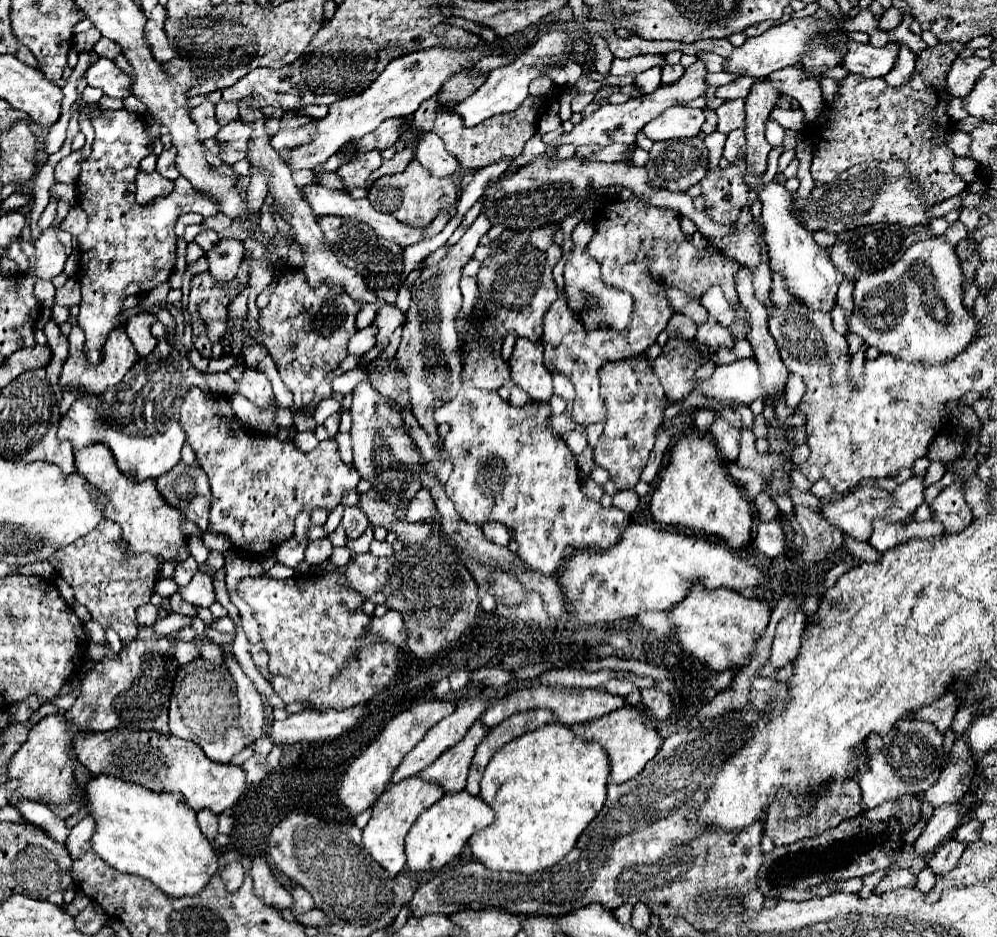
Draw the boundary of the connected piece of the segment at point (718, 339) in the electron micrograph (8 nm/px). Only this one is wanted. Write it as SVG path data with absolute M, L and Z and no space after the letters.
M708 317L706 323L700 323L698 325L698 331L696 331L696 339L712 349L718 349L720 345L722 347L732 347L734 345L734 339L732 339L732 333L724 327L720 327L716 323L714 317Z

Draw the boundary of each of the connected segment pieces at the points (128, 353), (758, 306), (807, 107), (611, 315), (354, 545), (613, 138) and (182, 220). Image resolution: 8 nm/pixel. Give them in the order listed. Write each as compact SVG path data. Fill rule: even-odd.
M78 325L72 327L68 341L70 341L70 355L68 355L64 369L62 369L62 375L60 375L60 387L82 387L82 391L90 391L92 395L96 395L96 393L102 393L108 387L116 385L128 373L128 369L138 361L138 353L136 353L134 343L130 341L130 337L126 333L126 327L116 327L110 333L106 347L104 347L104 359L98 365L92 365L86 361L86 355L82 351L84 335L82 335L82 329Z
M740 267L738 273L734 275L734 279L736 279L736 291L738 291L740 307L748 315L748 327L750 327L748 341L754 349L754 359L760 365L760 371L764 377L764 387L772 393L782 391L788 373L786 373L786 367L780 359L776 341L772 339L772 335L768 331L766 307L762 303L758 303L758 299L754 295L752 269Z
M794 65L790 69L788 67L780 69L780 71L772 73L768 79L772 79L774 85L778 85L780 93L794 97L802 105L806 123L808 123L808 119L812 121L816 117L816 113L822 107L822 95L818 89L820 85L816 79L808 79L798 65Z
M580 221L572 231L572 255L566 261L564 267L564 295L568 301L568 307L578 315L578 321L586 327L586 331L598 329L598 327L614 327L616 331L626 331L630 317L632 317L632 305L628 293L618 291L614 287L606 287L606 283L600 277L600 263L588 255L584 249L592 239L595 232L594 225L587 221Z
M372 525L368 527L368 531L362 535L362 537L358 537L358 539L348 539L348 543L346 543L346 547L348 547L348 551L350 551L350 555L354 557L354 555L360 555L360 553L368 553L368 547L370 547L370 543L372 543Z
M698 59L694 65L690 65L686 69L682 79L678 79L672 85L662 85L654 93L630 99L628 103L622 103L622 105L612 105L612 103L602 105L596 113L592 113L590 117L582 119L570 133L564 133L558 143L560 145L564 145L564 143L572 143L572 145L584 145L584 143L598 143L598 145L634 143L636 135L640 133L640 129L648 121L656 119L660 113L664 113L668 107L674 107L674 105L680 105L680 103L688 103L688 101L694 101L694 99L702 97L708 91L708 87L710 87L710 85L706 85L706 75L708 75L706 61Z
M187 213L180 216L176 225L175 225L175 233L177 235L178 240L180 238L184 238L185 228L192 224L201 224L204 222L204 218L196 213Z

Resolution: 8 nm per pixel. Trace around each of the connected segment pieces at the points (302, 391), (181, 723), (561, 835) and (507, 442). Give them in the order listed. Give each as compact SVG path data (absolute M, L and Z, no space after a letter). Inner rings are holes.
M286 271L280 279L278 279L278 287L270 299L270 303L259 313L260 335L256 337L256 341L270 351L280 379L284 381L284 385L292 391L294 395L294 405L296 407L304 407L308 403L312 403L314 399L314 391L316 387L322 383L322 379L326 377L328 371L338 369L338 365L342 363L342 359L348 355L346 345L350 341L350 337L356 333L356 325L354 325L354 317L356 313L362 309L362 303L350 299L340 287L330 287L330 285L322 285L320 289L310 289L304 271Z
M190 663L178 669L174 691L170 695L170 731L174 737L194 741L208 759L228 763L246 745L246 735L238 727L238 695L236 683L226 667L210 663Z
M548 723L540 729L512 739L490 759L484 777L480 781L480 797L494 809L496 819L486 829L474 833L468 839L468 847L484 867L494 871L534 875L550 863L558 863L570 847L574 847L578 835L588 827L594 815L606 801L608 783L608 757L598 743L578 739L570 727L560 723Z
M466 379L458 395L450 403L438 407L438 411L434 413L436 423L450 425L450 433L444 439L444 447L452 455L454 471L446 481L444 491L456 505L456 513L466 523L504 523L510 531L514 531L520 559L532 569L552 575L560 565L566 547L580 551L610 549L624 531L626 513L618 507L604 509L600 503L584 499L584 493L580 491L580 473L576 457L572 455L564 439L548 429L548 417L548 403L530 401L522 409L512 407L498 395L498 391L478 391L472 379Z

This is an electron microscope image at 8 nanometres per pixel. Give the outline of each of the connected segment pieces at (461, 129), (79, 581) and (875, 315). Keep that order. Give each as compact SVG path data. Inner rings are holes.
M434 95L426 103L422 103L418 107L418 111L412 115L414 129L418 129L418 131L440 131L440 137L444 139L444 143L448 143L448 153L452 157L456 157L464 169L482 169L482 167L496 163L504 157L516 157L522 153L524 143L536 133L538 119L544 113L544 99L528 97L520 105L520 109L516 109L514 113L494 115L494 117L486 119L486 123L480 123L476 127L464 127L462 119L456 113L452 113L452 107L454 107L452 103L442 105Z
M103 519L88 535L80 537L66 549L56 551L50 557L50 563L56 573L70 583L76 601L90 611L92 619L98 621L104 629L112 627L120 635L122 643L128 645L138 633L136 609L150 601L162 561L158 561L154 555L126 557L122 547L124 543L120 526Z
M930 237L910 245L900 261L894 265L874 271L870 275L860 275L854 283L854 309L848 319L848 333L862 337L866 345L878 347L882 353L898 355L906 361L926 361L926 363L944 363L956 357L966 345L972 343L978 331L978 319L968 313L962 305L962 275L960 261L954 253L954 247L946 237Z

